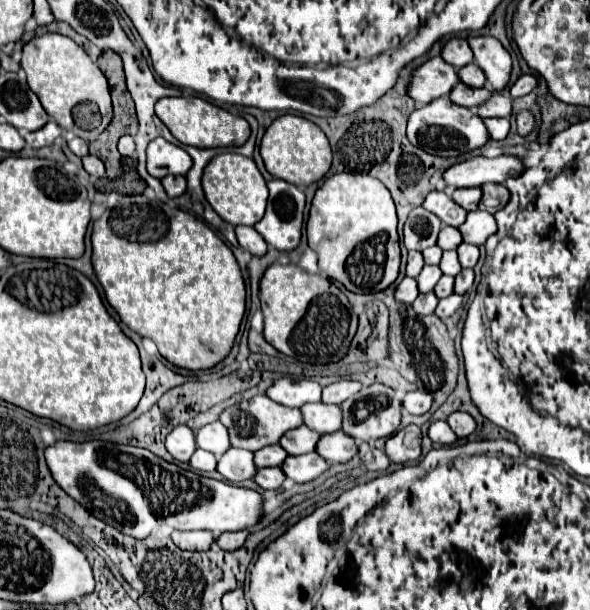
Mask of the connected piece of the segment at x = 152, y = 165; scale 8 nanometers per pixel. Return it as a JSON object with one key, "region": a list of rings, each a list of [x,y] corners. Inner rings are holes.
{"region":[[[153,139],[147,147],[147,171],[163,179],[165,175],[185,175],[191,169],[193,161],[179,145],[173,145],[165,139]]]}

